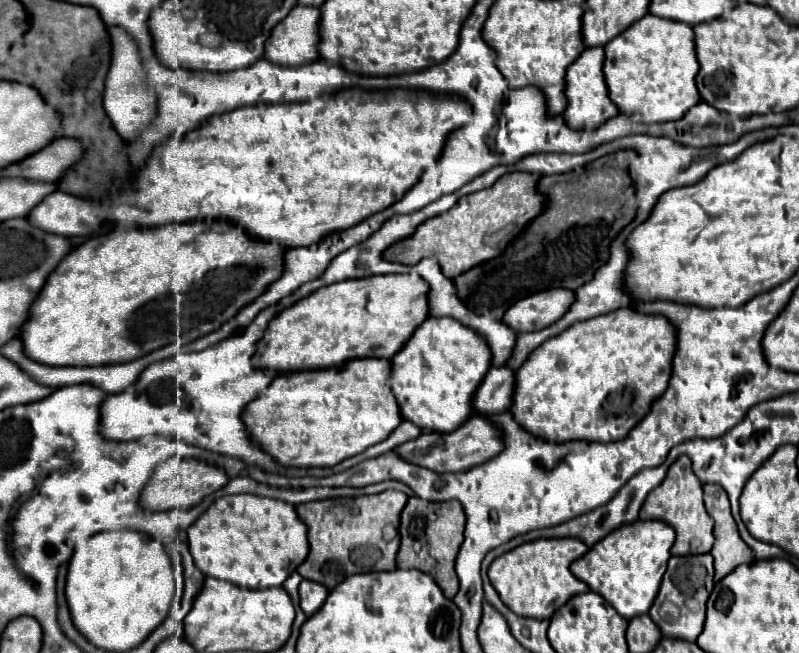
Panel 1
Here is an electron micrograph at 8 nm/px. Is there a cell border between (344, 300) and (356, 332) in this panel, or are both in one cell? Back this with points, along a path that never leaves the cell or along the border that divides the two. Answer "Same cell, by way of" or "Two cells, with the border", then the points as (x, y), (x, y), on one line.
Same cell, by way of (343, 320), (354, 325)

